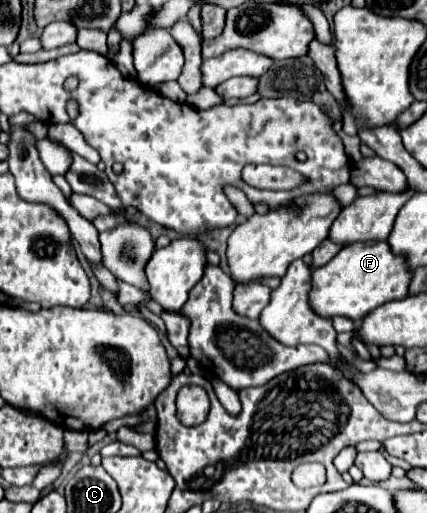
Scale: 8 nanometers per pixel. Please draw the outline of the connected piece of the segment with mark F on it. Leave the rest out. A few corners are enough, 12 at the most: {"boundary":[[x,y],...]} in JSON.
{"boundary":[[387,241],[345,245],[313,271],[311,307],[361,323],[407,297]]}

